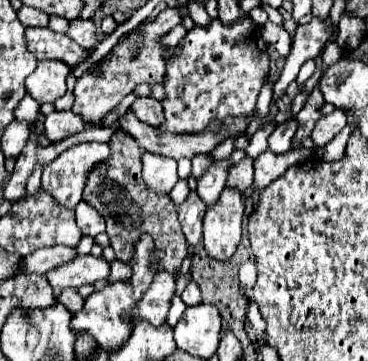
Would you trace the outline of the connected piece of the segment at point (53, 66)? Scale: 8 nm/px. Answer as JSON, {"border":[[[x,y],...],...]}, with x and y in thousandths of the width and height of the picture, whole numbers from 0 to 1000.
{"border":[[[111,169],[68,224],[73,263],[84,263],[101,285],[144,285],[182,252],[182,202],[188,186],[171,180],[171,169]]]}

